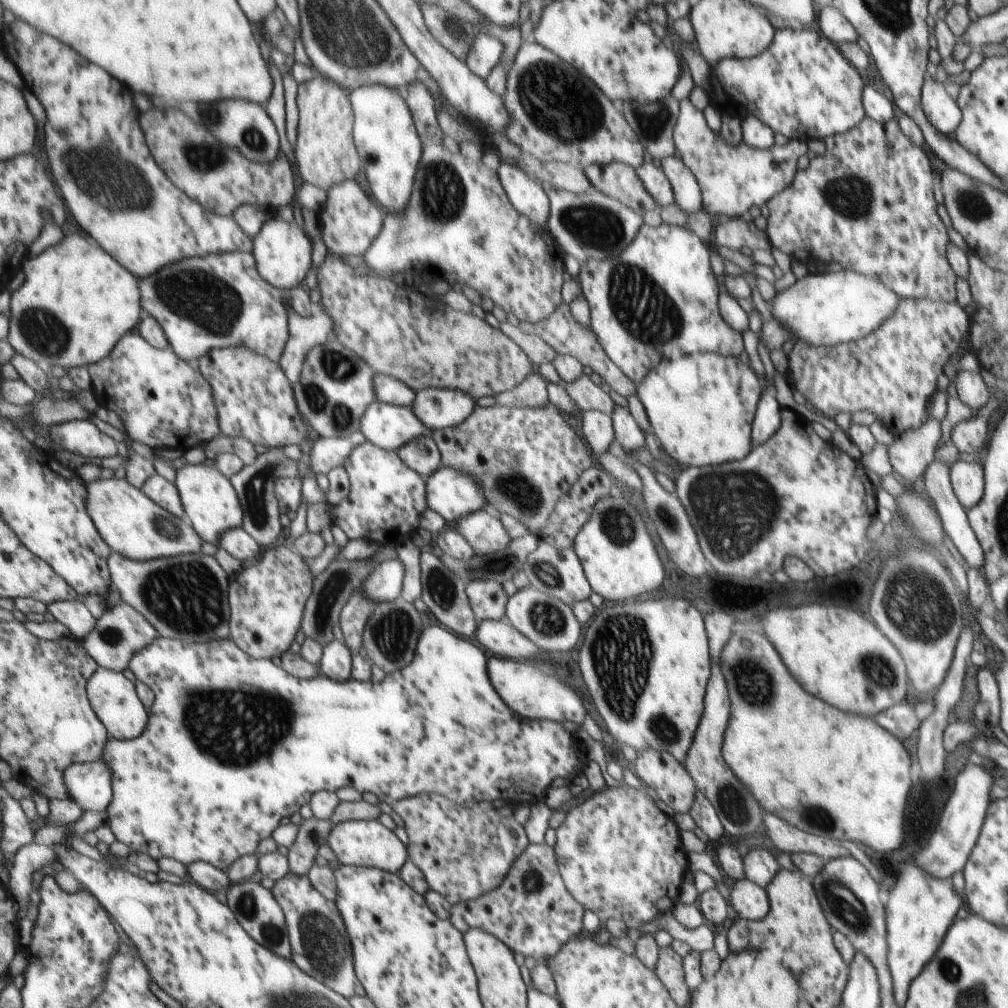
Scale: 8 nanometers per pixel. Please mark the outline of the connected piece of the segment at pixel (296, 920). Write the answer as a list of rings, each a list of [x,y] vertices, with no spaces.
[[[294,872],[275,882],[273,893],[288,916],[294,961],[304,972],[350,1000],[354,996],[366,995],[362,982],[356,976],[352,936],[337,902],[324,897],[312,884],[310,876],[296,876]]]

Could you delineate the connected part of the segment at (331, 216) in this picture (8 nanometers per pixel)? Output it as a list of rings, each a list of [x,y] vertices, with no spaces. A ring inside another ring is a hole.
[[[356,180],[336,185],[336,188],[330,189],[329,192],[330,200],[320,214],[321,224],[326,224],[323,238],[327,246],[338,254],[364,256],[364,252],[368,252],[368,248],[372,247],[381,232],[380,228],[384,222],[382,210],[364,194]]]

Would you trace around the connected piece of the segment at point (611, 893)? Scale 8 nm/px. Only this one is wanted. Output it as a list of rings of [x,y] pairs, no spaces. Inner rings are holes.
[[[605,786],[582,804],[566,814],[564,822],[556,830],[556,862],[562,880],[570,895],[578,904],[594,912],[602,927],[606,928],[610,918],[622,920],[628,930],[636,929],[664,915],[678,902],[680,884],[686,872],[686,850],[680,840],[680,832],[674,818],[668,818],[653,798],[648,800],[646,787],[641,790],[622,786]]]

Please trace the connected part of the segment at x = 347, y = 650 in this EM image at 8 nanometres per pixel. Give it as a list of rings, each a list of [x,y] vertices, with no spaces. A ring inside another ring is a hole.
[[[334,640],[325,647],[321,663],[323,673],[334,680],[350,680],[353,653],[351,646],[345,640]]]

